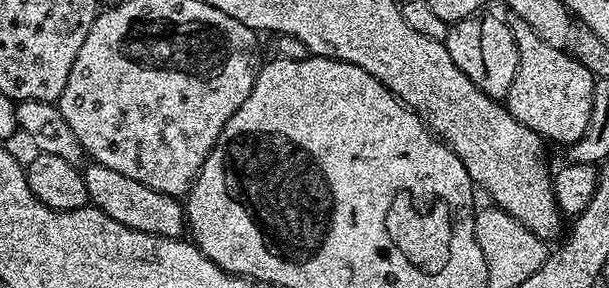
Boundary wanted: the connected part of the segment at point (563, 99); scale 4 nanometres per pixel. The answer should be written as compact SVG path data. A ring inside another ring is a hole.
M510 16L507 24L519 51L519 67L507 98L509 113L546 142L558 141L564 147L570 147L588 130L592 117L593 73L565 49L543 43L523 19Z

